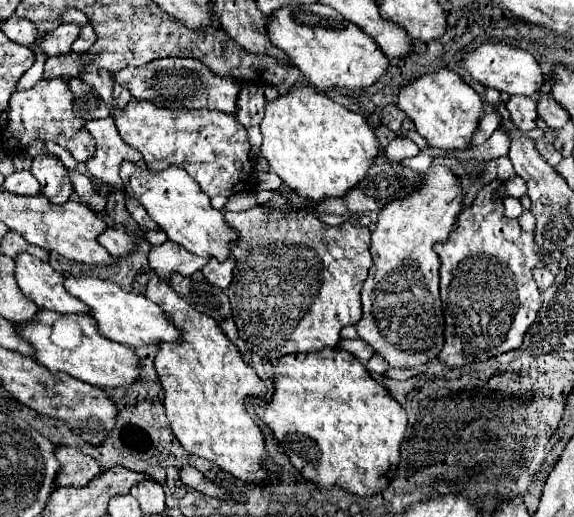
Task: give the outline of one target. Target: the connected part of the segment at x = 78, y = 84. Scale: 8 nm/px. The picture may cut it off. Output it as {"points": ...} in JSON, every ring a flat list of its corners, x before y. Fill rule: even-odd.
{"points":[[72,77,68,85,70,85,70,91,74,93,74,113,80,119,92,121,92,119,102,119,110,115,108,105,100,99,100,95,96,93,96,89,92,89,92,85,86,85,76,77]]}

